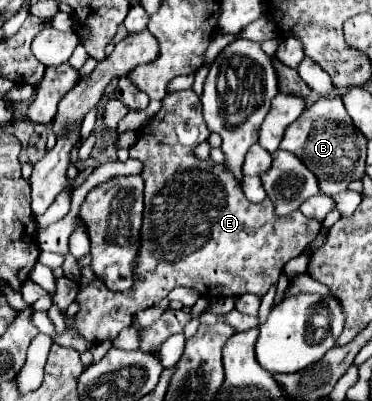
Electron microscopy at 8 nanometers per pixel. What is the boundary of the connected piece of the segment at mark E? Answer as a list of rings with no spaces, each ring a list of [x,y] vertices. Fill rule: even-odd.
[[[185,89],[185,91],[177,91],[177,93],[167,95],[167,97],[162,100],[161,111],[159,111],[143,129],[139,129],[139,133],[137,133],[137,143],[129,149],[129,157],[131,157],[131,159],[139,159],[139,161],[143,163],[141,177],[143,177],[143,181],[145,181],[145,213],[143,213],[141,251],[139,251],[139,257],[137,257],[139,267],[137,267],[137,271],[135,271],[135,285],[133,285],[129,291],[125,291],[125,293],[115,293],[115,291],[109,291],[109,289],[103,285],[103,281],[97,277],[97,279],[95,279],[93,283],[89,283],[87,287],[79,287],[79,293],[77,293],[77,299],[75,299],[75,301],[81,305],[81,311],[75,315],[75,327],[77,327],[77,331],[79,331],[87,341],[115,339],[117,333],[119,333],[121,329],[125,329],[125,327],[129,327],[129,325],[133,323],[133,315],[135,315],[137,311],[141,311],[141,309],[145,309],[145,307],[151,307],[153,303],[165,299],[167,293],[173,291],[175,287],[189,287],[189,289],[195,289],[195,291],[199,291],[199,293],[201,293],[203,297],[207,297],[207,299],[239,297],[239,295],[245,295],[245,293],[255,293],[255,295],[263,297],[263,295],[269,291],[269,287],[277,283],[279,273],[283,271],[283,265],[285,265],[289,259],[297,257],[297,255],[299,255],[299,253],[317,237],[319,227],[321,227],[319,221],[305,217],[301,211],[291,213],[291,217],[275,217],[271,199],[265,199],[263,203],[257,203],[257,205],[249,203],[249,201],[245,199],[245,195],[243,195],[239,183],[235,181],[235,177],[231,177],[231,173],[227,173],[227,167],[217,165],[215,161],[201,161],[201,159],[197,159],[197,157],[195,157],[195,147],[197,147],[199,143],[207,141],[209,135],[211,135],[211,131],[207,129],[207,125],[205,125],[205,121],[203,121],[203,115],[201,115],[201,101],[199,101],[199,95],[197,95],[193,89]],[[181,127],[193,127],[193,147],[181,141],[181,137],[179,137],[179,133],[181,133],[179,129],[181,129]]]

